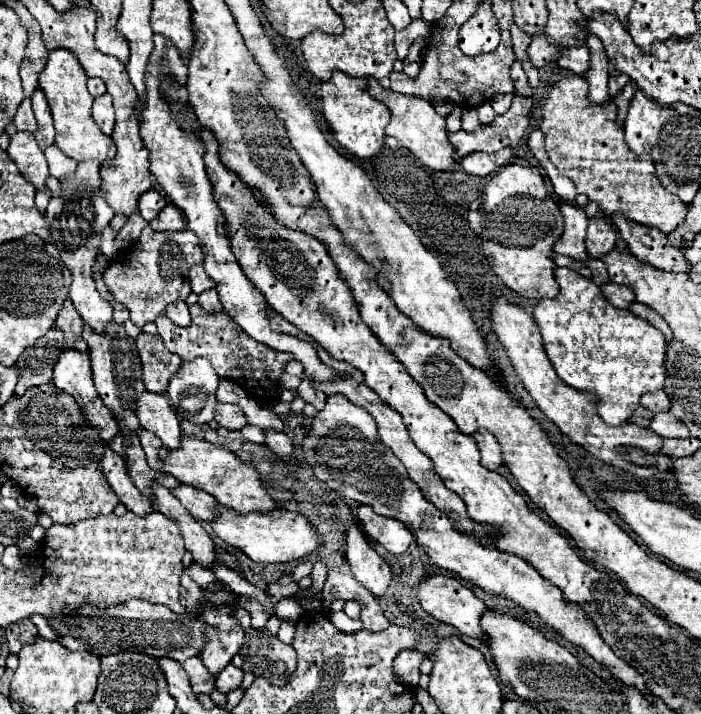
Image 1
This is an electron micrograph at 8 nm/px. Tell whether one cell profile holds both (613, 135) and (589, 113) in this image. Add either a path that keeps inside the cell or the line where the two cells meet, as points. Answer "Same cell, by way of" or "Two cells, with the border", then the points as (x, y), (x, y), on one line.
Same cell, by way of (597, 129)

